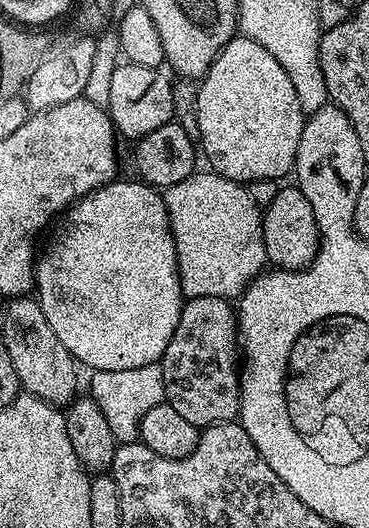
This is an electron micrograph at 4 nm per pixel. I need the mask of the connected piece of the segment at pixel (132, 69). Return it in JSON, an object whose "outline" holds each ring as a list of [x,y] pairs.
{"outline":[[[120,62],[113,73],[113,81],[109,81],[109,101],[105,104],[105,110],[122,138],[124,135],[132,141],[144,139],[153,133],[153,129],[161,129],[161,125],[174,120],[172,76],[157,67]]]}

